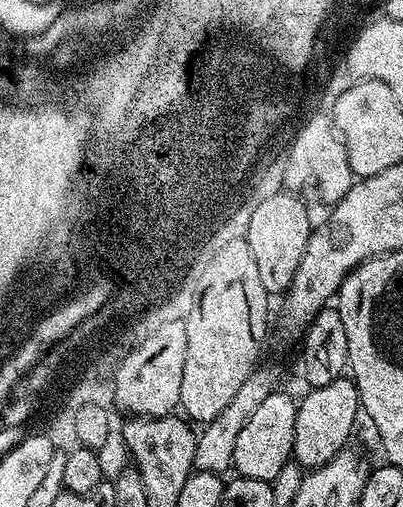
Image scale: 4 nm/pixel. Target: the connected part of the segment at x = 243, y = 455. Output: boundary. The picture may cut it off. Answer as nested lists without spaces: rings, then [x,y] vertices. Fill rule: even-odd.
[[[274,392],[259,404],[258,410],[252,414],[251,420],[243,424],[243,432],[239,432],[239,440],[235,440],[232,469],[240,477],[254,478],[272,483],[283,464],[287,464],[293,457],[293,441],[295,440],[295,416],[297,402],[289,394]]]

